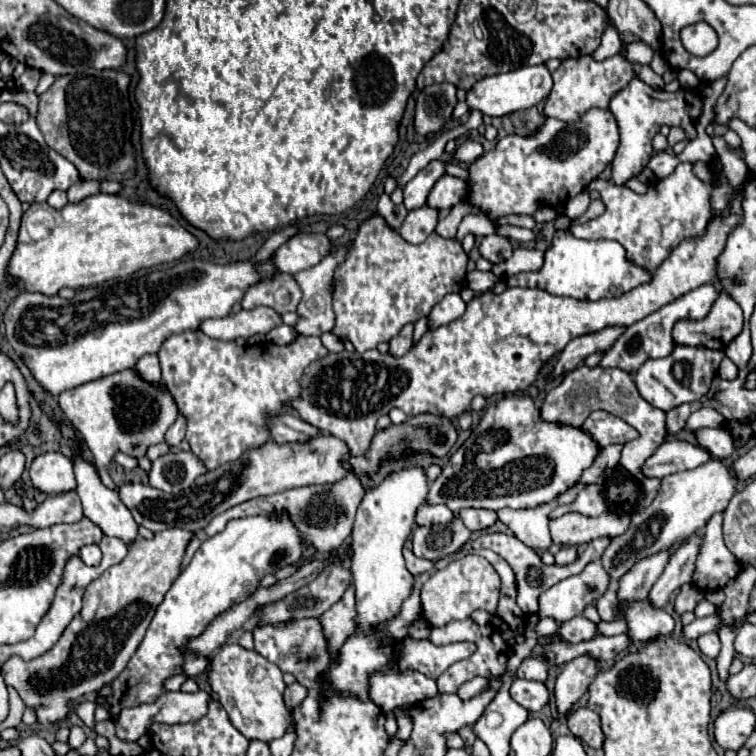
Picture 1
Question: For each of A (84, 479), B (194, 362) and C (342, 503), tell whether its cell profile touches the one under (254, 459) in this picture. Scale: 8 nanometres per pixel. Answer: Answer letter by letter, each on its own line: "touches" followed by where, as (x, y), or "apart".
A: touches (126, 507)
B: touches (240, 456)
C: touches (282, 491)

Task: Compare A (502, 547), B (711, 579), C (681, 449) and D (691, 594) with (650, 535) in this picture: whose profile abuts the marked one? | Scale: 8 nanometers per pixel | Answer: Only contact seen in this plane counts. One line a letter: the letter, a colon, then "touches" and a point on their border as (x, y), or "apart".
A: touches (604, 550)
B: touches (710, 518)
C: touches (686, 469)
D: apart

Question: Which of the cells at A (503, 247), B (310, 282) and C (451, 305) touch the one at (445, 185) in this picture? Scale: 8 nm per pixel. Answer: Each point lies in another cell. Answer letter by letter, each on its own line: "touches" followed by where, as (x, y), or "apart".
A: apart
B: apart
C: apart

